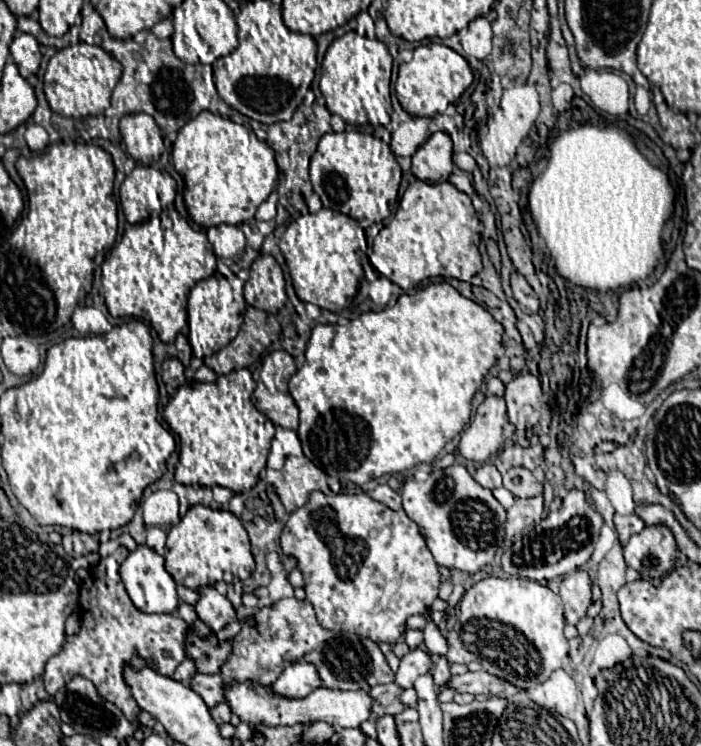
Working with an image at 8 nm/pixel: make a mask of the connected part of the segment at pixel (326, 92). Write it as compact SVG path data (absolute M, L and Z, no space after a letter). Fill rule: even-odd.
M356 31L334 39L322 61L320 75L320 91L326 99L326 107L348 125L387 126L391 119L384 104L391 103L391 73L392 57L382 41L360 37Z

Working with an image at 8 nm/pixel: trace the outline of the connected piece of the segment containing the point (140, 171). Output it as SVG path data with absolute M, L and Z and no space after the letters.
M138 165L120 187L119 204L126 221L137 224L173 205L176 195L176 182L166 171Z

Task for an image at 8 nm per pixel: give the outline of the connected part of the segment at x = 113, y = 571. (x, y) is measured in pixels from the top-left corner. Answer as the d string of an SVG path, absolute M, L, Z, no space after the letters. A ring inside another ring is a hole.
M120 545L112 555L100 559L100 563L90 569L90 575L84 579L80 587L80 631L76 635L66 637L64 649L48 661L44 671L44 685L46 691L54 695L72 677L82 675L96 685L102 699L114 703L130 723L140 725L140 707L124 681L124 667L152 667L160 675L172 677L176 667L186 657L186 629L190 625L180 617L148 615L134 607L118 573L126 557L128 549Z

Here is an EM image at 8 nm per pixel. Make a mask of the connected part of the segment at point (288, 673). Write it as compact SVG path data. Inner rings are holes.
M294 663L282 671L282 675L270 685L270 691L280 697L306 697L320 685L322 681L314 665Z

